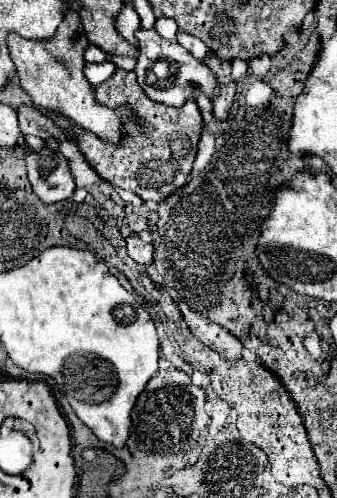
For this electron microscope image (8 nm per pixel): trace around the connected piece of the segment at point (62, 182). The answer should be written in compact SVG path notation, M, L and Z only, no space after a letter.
M44 147L40 153L30 153L26 157L26 167L30 185L44 203L60 203L72 197L76 189L74 177L60 151Z

